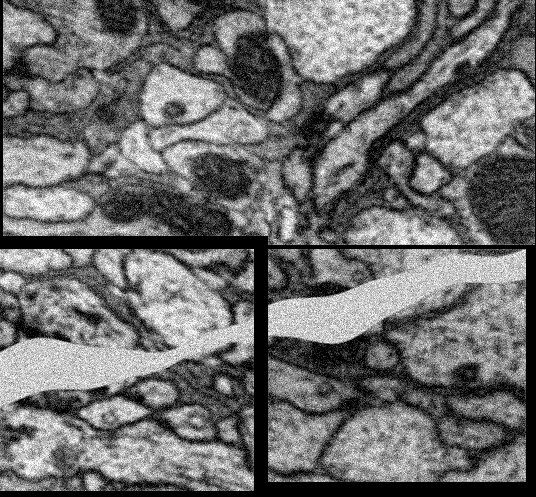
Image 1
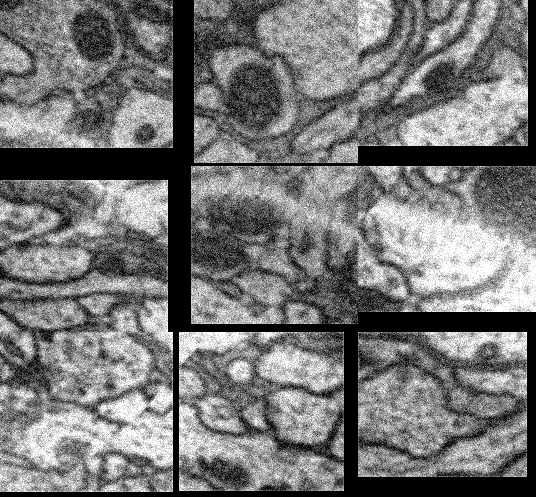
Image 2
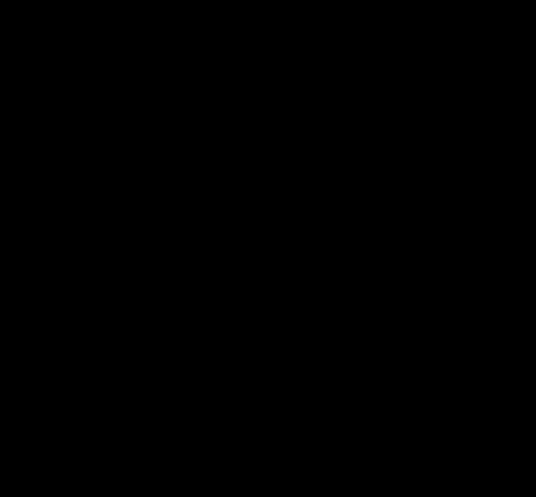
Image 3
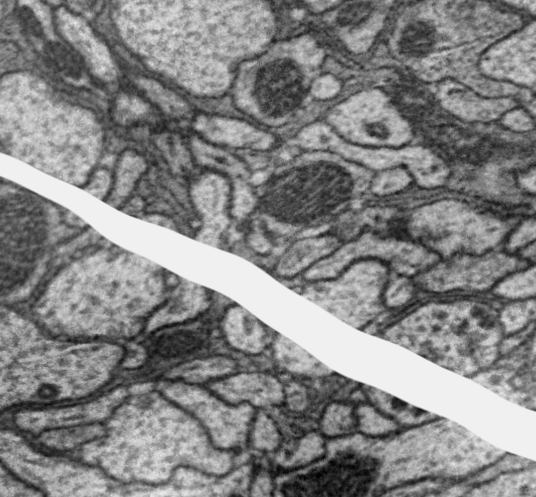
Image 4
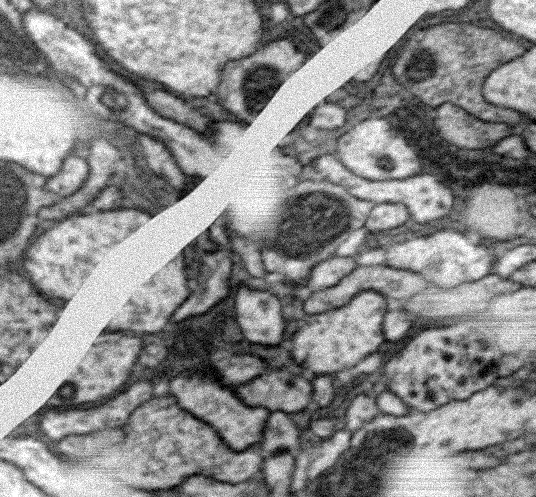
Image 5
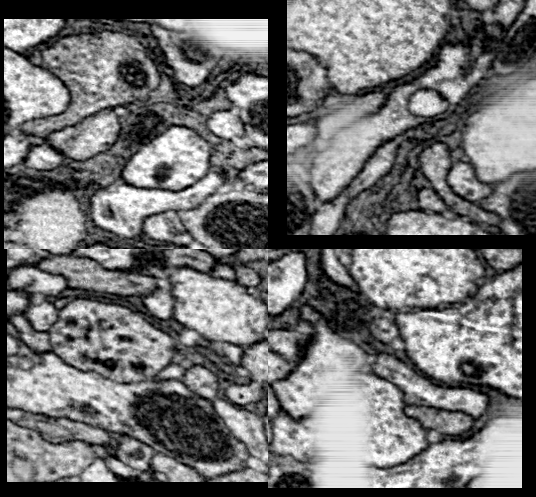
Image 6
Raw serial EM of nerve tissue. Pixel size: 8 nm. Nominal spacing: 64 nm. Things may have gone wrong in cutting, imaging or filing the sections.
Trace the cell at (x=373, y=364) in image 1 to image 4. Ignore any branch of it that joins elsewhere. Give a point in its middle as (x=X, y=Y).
(x=136, y=356)

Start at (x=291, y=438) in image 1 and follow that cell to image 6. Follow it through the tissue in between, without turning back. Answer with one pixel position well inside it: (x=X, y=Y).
(x=329, y=364)

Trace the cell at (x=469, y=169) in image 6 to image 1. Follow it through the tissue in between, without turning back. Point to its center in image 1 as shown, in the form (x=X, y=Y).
(x=426, y=176)

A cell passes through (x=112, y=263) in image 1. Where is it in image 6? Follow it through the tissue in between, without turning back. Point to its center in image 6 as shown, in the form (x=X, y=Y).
(x=160, y=304)

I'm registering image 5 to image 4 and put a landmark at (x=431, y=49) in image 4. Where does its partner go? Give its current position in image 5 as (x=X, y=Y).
(x=436, y=75)

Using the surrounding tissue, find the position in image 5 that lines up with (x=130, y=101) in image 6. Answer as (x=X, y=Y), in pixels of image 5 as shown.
(x=420, y=94)

